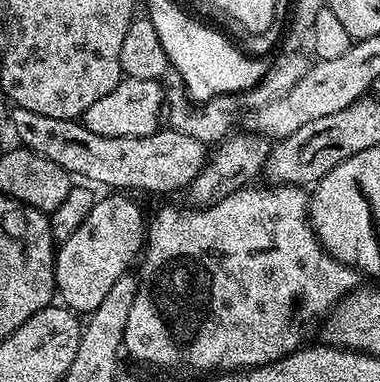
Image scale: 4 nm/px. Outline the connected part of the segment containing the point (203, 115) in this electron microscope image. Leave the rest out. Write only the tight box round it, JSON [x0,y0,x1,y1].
[169,50,313,144]

